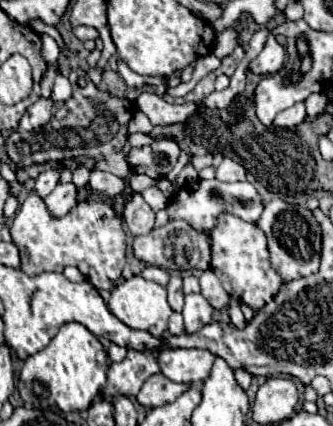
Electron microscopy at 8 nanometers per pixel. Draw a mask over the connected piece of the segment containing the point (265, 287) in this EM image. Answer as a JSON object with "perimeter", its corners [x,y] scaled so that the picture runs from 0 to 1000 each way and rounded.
{"perimeter":[[[673,498],[655,507],[649,535],[631,540],[631,563],[637,563],[631,629],[661,653],[667,671],[697,700],[745,714],[757,728],[775,728],[829,695],[829,685],[853,667],[853,653],[811,620],[799,549],[769,526],[733,521],[727,512]]]}

